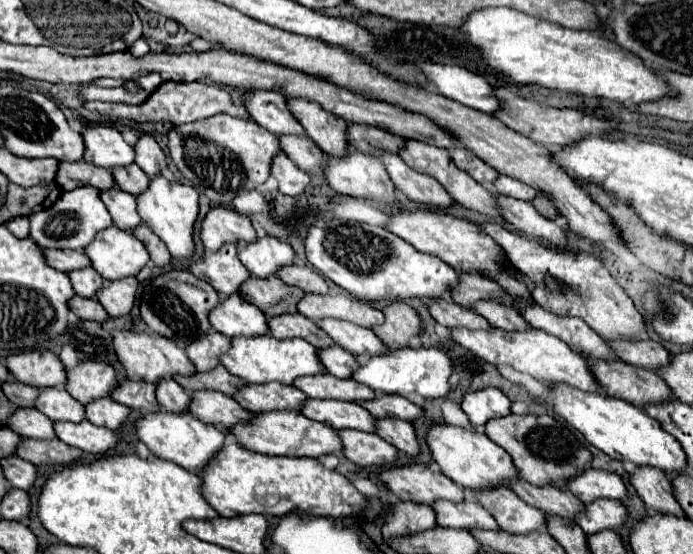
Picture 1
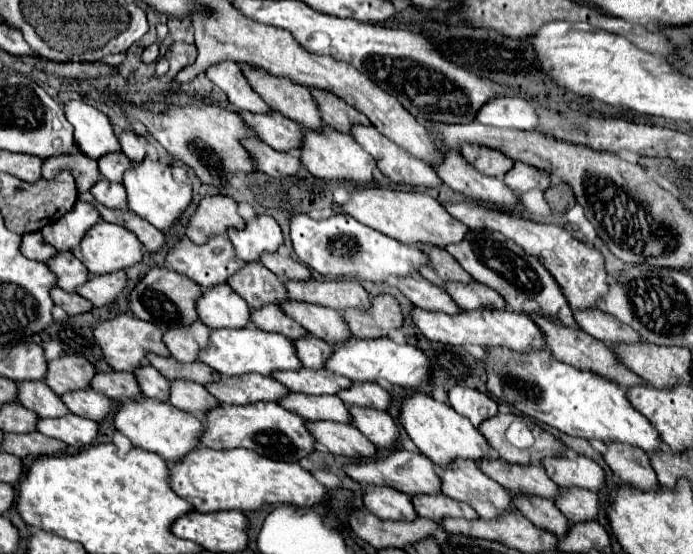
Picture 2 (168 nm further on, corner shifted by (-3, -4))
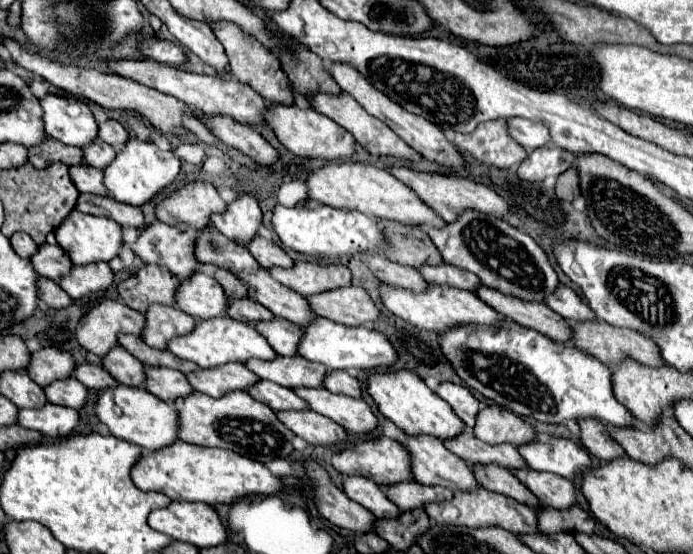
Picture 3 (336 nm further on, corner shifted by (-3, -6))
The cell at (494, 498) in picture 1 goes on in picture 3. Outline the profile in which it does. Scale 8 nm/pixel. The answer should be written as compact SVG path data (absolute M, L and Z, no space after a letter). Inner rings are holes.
M405 435L405 449L411 457L411 473L417 483L441 485L451 491L457 491L457 489L473 491L479 485L471 467L463 459L453 455L449 449L445 449L445 445L431 435Z

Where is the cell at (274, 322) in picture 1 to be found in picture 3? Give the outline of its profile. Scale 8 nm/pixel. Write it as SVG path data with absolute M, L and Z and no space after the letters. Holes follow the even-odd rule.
M235 299L235 301L229 301L227 305L227 315L231 319L237 319L237 321L243 321L243 323L257 323L257 321L269 321L273 319L275 315L265 309L261 303L253 301L253 299Z

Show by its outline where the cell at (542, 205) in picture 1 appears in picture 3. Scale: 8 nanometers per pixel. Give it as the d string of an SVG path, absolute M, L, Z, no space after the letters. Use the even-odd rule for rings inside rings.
M571 167L563 175L559 175L555 189L557 189L557 197L563 201L575 199L575 193L579 191L579 175L577 175L575 167Z

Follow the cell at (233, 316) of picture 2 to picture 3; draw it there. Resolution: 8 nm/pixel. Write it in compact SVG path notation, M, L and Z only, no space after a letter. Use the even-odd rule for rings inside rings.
M195 271L191 279L179 283L175 291L175 305L191 315L193 319L211 319L211 317L225 317L227 315L227 295L213 277Z

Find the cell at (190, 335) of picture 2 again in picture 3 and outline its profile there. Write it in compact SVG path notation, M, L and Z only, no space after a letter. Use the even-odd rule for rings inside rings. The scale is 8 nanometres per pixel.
M151 305L145 313L147 327L143 327L143 341L151 347L165 349L167 341L185 335L195 327L195 319L171 305Z

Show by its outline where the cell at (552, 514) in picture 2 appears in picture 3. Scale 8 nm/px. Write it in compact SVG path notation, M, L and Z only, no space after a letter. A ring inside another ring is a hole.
M471 465L471 469L481 487L513 497L515 501L525 503L529 507L539 507L539 499L527 487L523 487L523 483L517 477L513 477L509 471L503 471L503 467L473 467Z

